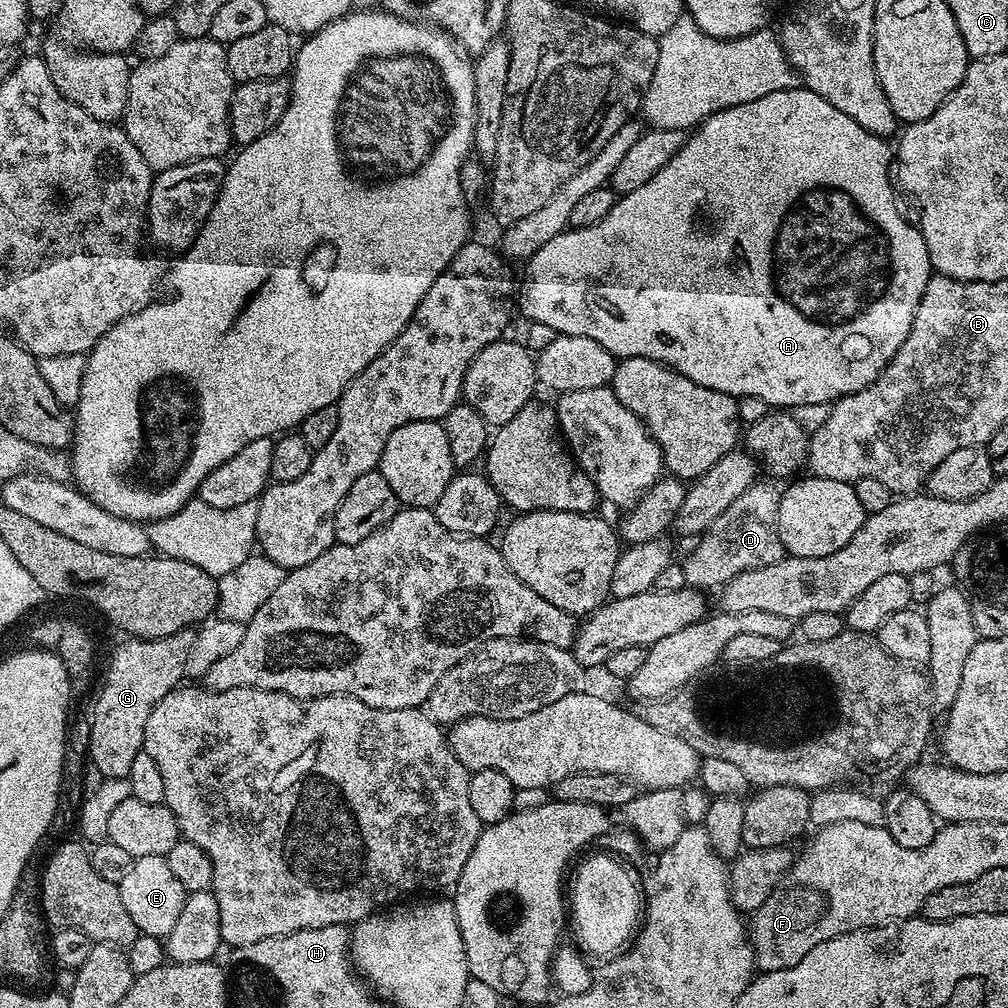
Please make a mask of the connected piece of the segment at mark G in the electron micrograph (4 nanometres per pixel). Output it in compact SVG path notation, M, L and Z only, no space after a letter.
M184 628L161 640L125 639L125 644L112 656L104 672L104 685L96 696L90 723L90 748L94 753L108 752L120 769L127 771L133 755L142 750L142 737L146 734L146 718L150 710L166 698L186 676L186 658L194 646L195 631Z

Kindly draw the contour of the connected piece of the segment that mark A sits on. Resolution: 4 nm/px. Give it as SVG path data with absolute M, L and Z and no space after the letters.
M803 86L778 90L754 102L716 112L698 125L685 139L678 154L674 154L674 158L670 158L670 162L666 162L646 186L623 193L606 218L594 226L558 233L527 260L528 273L524 276L520 304L518 300L519 311L521 308L531 323L554 326L561 336L594 338L598 346L606 346L614 357L650 358L690 378L690 382L698 382L698 386L737 398L762 398L762 402L776 410L791 410L812 400L827 405L841 400L844 395L870 386L880 377L882 370L886 370L894 354L898 354L902 342L906 342L910 334L928 279L934 274L919 227L915 223L907 224L896 205L897 189L890 171L890 148L884 144L887 143L881 137L862 130L854 118L842 114L842 110L834 110L826 98Z

